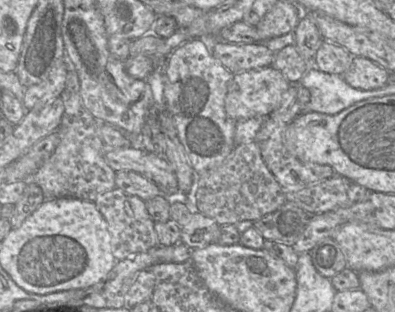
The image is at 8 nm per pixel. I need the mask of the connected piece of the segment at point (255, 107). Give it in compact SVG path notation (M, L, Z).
M272 66L233 74L225 97L226 114L235 122L254 117L267 117L281 105L290 86L283 74Z

